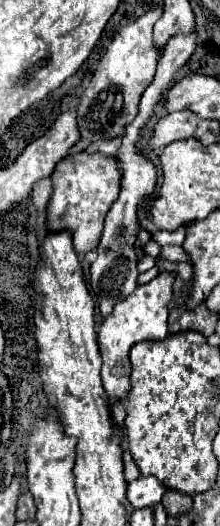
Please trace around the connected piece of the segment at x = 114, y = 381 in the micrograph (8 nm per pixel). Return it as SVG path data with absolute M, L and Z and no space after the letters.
M162 271L150 283L140 285L134 295L116 303L112 313L102 321L98 331L98 345L102 355L102 383L112 401L124 399L130 391L130 359L128 351L140 341L158 341L168 335L168 311L172 305L172 285L176 275Z

